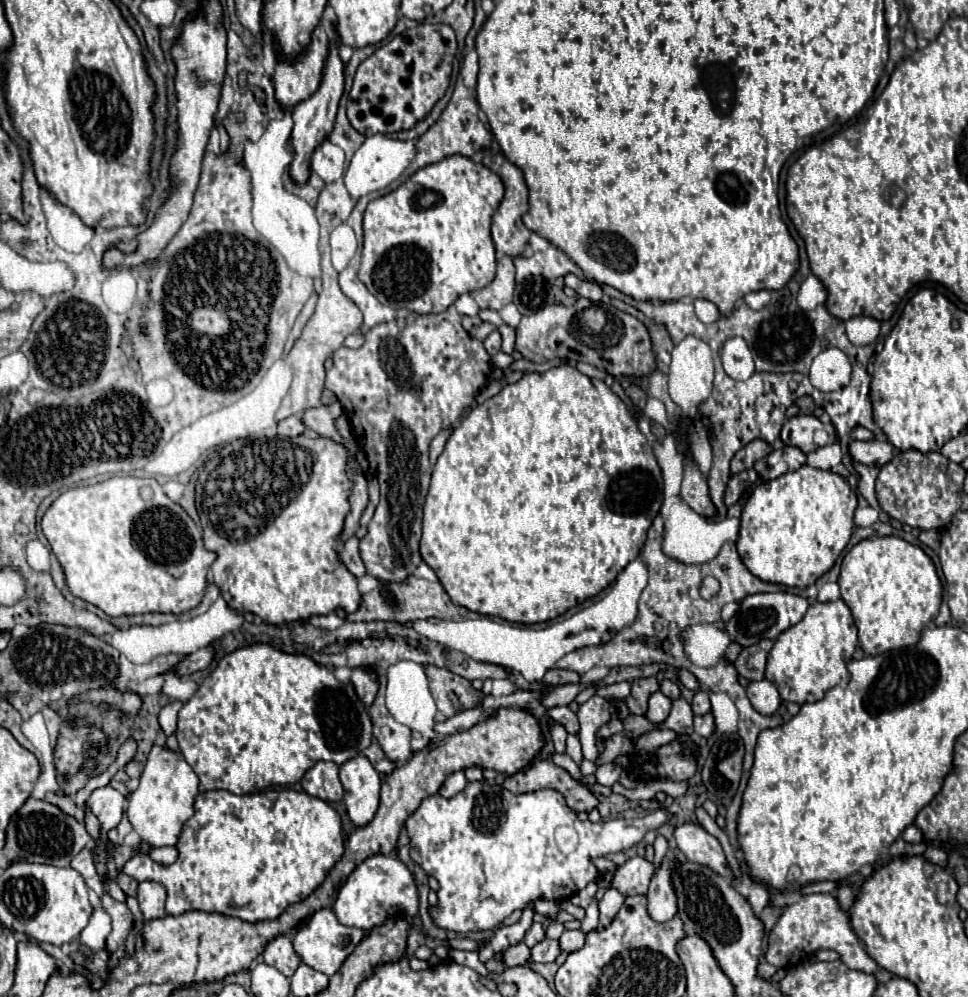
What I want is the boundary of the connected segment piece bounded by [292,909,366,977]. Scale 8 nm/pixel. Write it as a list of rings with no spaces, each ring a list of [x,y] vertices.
[[[320,909],[302,927],[298,927],[298,931],[292,937],[292,945],[294,945],[296,955],[302,959],[302,963],[306,963],[308,967],[312,967],[320,973],[326,973],[330,977],[332,973],[336,973],[336,969],[340,969],[340,965],[344,963],[348,953],[352,953],[352,949],[356,949],[356,945],[360,943],[360,937],[364,937],[364,935],[366,935],[364,929],[342,925],[336,919],[336,915],[332,913],[332,909]]]

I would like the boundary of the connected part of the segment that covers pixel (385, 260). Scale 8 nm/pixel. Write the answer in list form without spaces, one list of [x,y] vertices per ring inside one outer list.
[[[452,155],[436,165],[416,171],[392,193],[368,203],[364,211],[364,243],[358,279],[384,305],[410,309],[414,313],[442,313],[462,293],[486,287],[496,275],[490,221],[504,197],[504,185],[496,173],[464,155]]]

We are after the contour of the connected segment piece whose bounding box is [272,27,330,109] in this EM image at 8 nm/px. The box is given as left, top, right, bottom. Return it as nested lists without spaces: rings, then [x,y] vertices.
[[[316,27],[312,33],[312,41],[304,55],[296,59],[294,65],[286,63],[284,57],[276,61],[276,71],[274,71],[274,95],[280,107],[292,109],[300,101],[306,101],[322,81],[322,71],[328,59],[328,35],[324,33],[322,27]]]

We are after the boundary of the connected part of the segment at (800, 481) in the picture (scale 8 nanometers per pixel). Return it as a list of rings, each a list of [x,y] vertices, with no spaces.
[[[810,465],[764,481],[742,507],[738,555],[748,571],[762,581],[798,589],[814,585],[848,545],[856,505],[856,493],[838,473]]]

